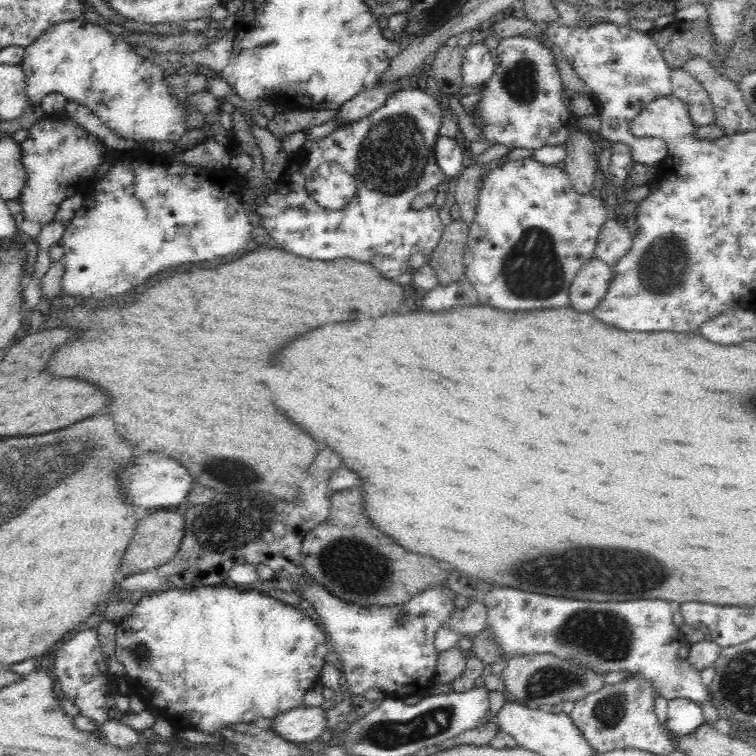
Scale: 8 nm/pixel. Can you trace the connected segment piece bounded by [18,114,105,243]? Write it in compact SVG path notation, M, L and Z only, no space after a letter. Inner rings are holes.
M50 114L40 119L38 124L34 124L28 132L27 138L20 144L20 163L24 167L24 175L26 182L20 190L18 201L22 205L21 211L25 218L19 224L19 229L24 236L28 236L27 241L36 243L39 237L41 228L52 222L58 206L66 199L74 196L81 190L81 187L92 177L96 168L104 162L104 145L92 133L86 133L86 130L74 123L70 117L64 114Z

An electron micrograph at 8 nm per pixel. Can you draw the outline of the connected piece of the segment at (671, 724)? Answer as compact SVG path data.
M674 698L667 702L667 720L665 728L670 734L684 736L704 722L700 705L687 698Z

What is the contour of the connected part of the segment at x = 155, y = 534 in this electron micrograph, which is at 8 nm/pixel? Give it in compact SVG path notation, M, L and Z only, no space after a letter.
M166 509L143 517L137 522L137 527L136 534L121 560L121 578L159 569L163 564L170 562L179 551L185 536L184 517Z

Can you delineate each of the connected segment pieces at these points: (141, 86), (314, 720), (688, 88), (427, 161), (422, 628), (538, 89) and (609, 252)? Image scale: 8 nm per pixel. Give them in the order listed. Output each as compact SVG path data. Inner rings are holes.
M80 20L61 22L49 28L42 36L25 48L21 63L25 73L25 89L31 104L38 104L50 92L64 96L68 101L75 100L91 110L114 135L132 140L137 146L147 142L173 142L194 128L187 126L187 110L179 104L175 94L167 85L167 75L149 59L139 56L134 49L115 37L104 28Z
M298 707L272 719L271 730L290 742L309 743L327 737L326 713L318 707Z
M682 67L672 69L670 78L673 95L687 104L693 123L698 127L714 124L715 109L713 102L701 84Z
M420 88L396 90L372 114L346 126L340 126L319 140L304 141L285 167L279 182L280 188L275 188L276 193L260 198L262 202L257 212L270 238L274 238L280 248L302 258L318 261L343 258L357 260L371 264L392 280L397 280L400 274L413 274L430 260L432 251L441 241L445 229L439 212L448 201L440 192L434 205L420 210L410 207L418 194L436 190L446 180L435 157L436 141L441 136L439 132L442 126L442 111L438 99ZM325 162L338 163L356 181L356 194L352 196L352 201L340 210L328 210L314 203L314 198L305 187L307 178Z
M312 579L304 586L304 598L318 614L314 617L322 622L328 642L342 662L347 682L345 689L353 696L367 690L381 690L385 696L400 700L426 695L434 682L439 654L434 647L434 634L456 608L455 596L451 588L436 585L401 605L360 607L340 601Z
M517 35L502 38L494 52L498 55L498 64L494 74L480 86L481 98L472 116L483 137L492 145L498 143L512 149L536 150L546 145L564 147L578 117L562 100L566 89L551 45L541 37Z
M608 219L600 231L595 256L613 266L630 250L632 236L626 227L614 219Z

